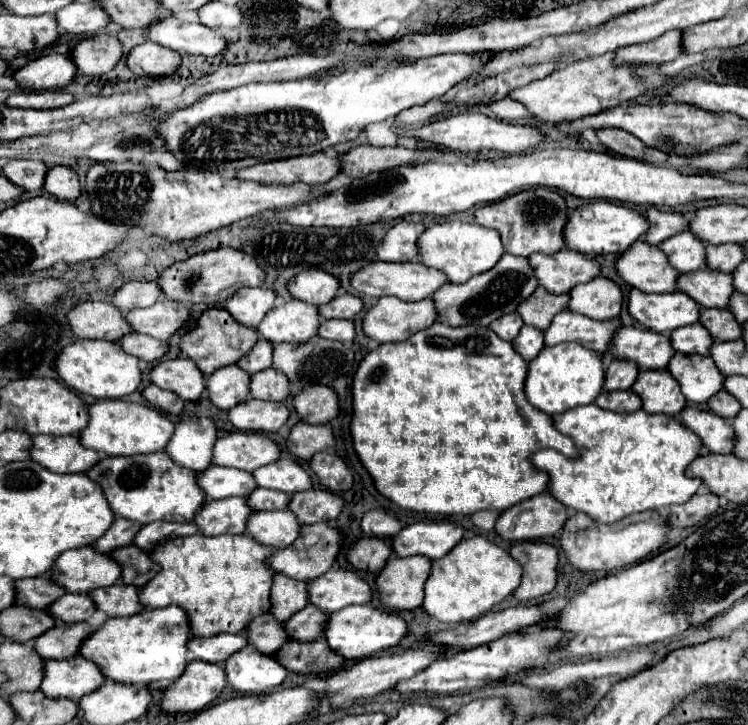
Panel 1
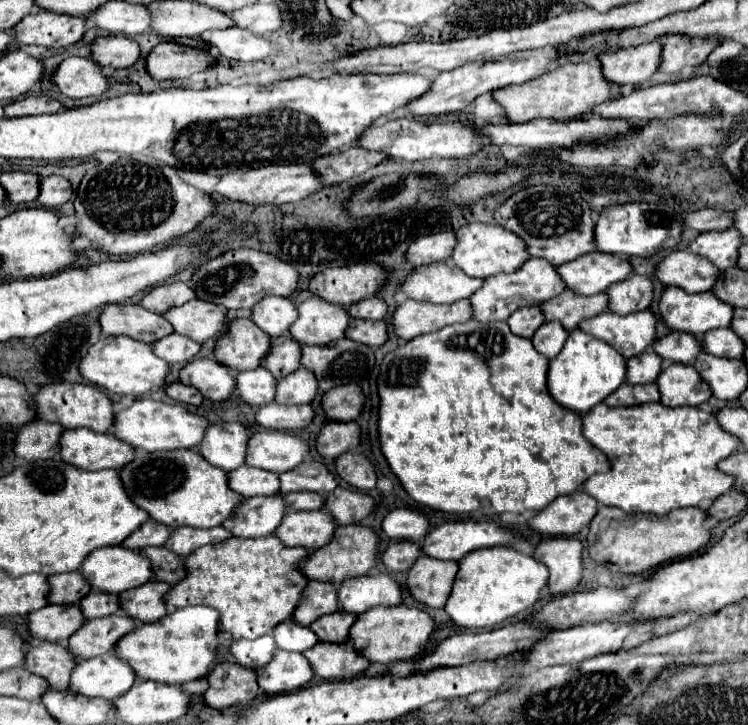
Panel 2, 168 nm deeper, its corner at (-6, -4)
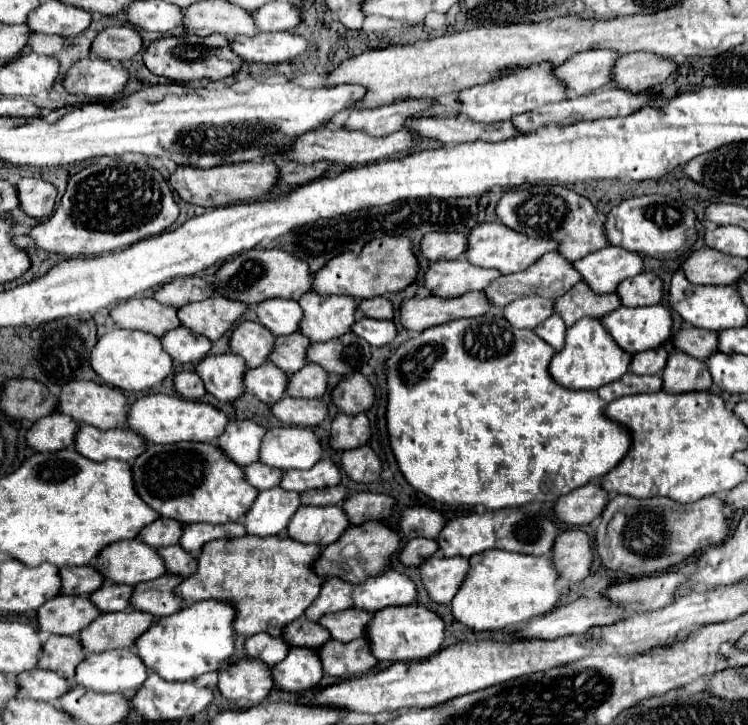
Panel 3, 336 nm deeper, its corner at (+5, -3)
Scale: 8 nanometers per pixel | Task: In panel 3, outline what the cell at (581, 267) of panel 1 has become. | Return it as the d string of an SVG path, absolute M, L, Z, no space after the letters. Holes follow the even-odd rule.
M604 247L578 259L572 267L580 273L582 281L596 293L614 293L620 281L642 273L642 255L622 247Z

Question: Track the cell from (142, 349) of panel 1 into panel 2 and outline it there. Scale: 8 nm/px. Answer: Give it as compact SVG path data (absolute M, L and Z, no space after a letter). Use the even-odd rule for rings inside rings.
M169 334L163 340L153 344L155 354L163 360L167 360L169 364L187 364L189 360L195 358L195 354L201 350L201 344L183 336L183 334Z

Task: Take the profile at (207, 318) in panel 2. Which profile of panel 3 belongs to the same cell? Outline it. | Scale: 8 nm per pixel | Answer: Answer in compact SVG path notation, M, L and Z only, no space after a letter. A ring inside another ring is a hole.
M210 297L198 303L188 303L178 309L182 327L188 327L196 335L204 335L210 341L220 339L232 323L246 311L244 303L224 297Z

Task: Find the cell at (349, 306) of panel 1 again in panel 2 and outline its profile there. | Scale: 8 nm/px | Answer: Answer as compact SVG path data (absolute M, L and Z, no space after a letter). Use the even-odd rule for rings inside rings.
M367 298L353 306L349 306L351 318L365 318L365 320L383 320L387 314L387 304L381 298Z

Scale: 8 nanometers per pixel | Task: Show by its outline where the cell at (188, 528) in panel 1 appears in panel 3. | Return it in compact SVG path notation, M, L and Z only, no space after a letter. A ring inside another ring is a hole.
M192 523L184 525L184 535L180 537L180 547L192 555L200 555L204 543L222 537L242 537L246 535L242 523L224 523L224 525L208 525L208 523Z

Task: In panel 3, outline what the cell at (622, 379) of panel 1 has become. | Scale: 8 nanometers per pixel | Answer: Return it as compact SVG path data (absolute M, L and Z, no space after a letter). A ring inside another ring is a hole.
M648 349L648 351L640 351L632 357L630 363L630 373L634 375L656 375L664 369L666 365L666 349Z

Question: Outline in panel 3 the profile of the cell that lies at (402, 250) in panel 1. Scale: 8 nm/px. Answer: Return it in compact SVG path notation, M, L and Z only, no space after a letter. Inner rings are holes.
M428 233L424 235L420 243L420 253L428 261L440 261L440 259L458 259L464 255L466 249L466 235L464 233Z

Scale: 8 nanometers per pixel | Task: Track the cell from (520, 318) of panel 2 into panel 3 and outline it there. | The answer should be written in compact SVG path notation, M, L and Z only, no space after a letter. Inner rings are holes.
M536 295L516 299L514 303L504 307L504 319L508 319L508 323L512 323L514 327L518 325L522 329L534 329L552 313L554 313L554 301Z

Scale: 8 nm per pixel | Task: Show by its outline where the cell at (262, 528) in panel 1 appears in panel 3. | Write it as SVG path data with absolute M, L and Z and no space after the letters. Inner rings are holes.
M338 505L300 507L300 511L290 519L286 533L294 541L326 547L334 543L346 527L350 527L348 517Z

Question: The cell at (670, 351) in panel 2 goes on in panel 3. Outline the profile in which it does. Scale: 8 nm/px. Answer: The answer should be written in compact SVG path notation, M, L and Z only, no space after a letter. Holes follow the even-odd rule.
M682 325L672 339L672 345L674 349L686 355L692 355L696 359L706 359L708 355L716 353L716 331Z

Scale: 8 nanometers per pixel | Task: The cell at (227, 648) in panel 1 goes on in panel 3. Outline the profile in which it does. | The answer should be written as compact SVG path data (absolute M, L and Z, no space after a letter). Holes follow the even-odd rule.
M258 633L258 635L252 635L246 639L244 649L246 649L246 657L260 659L262 663L272 667L286 657L290 647L286 645L286 641L282 637L270 637L266 633Z

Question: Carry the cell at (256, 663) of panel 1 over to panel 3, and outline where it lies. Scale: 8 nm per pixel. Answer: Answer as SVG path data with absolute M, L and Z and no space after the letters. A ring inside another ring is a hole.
M306 647L290 649L286 659L276 663L276 667L272 667L274 685L280 691L292 691L292 693L300 693L318 685L322 675L324 673L316 651Z

